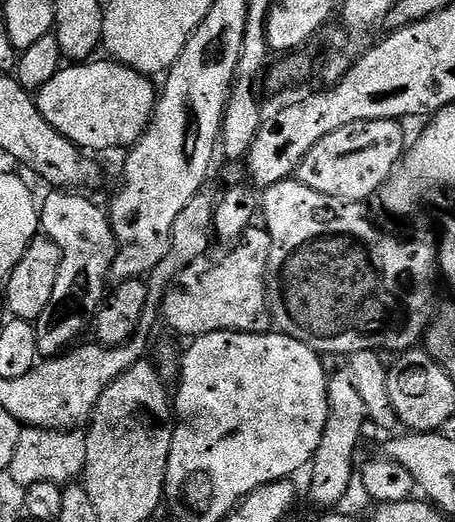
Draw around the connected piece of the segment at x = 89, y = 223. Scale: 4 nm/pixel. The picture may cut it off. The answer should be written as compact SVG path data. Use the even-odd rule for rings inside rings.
M51 189L48 192L38 204L39 225L42 234L57 245L59 268L49 306L39 319L34 320L34 325L40 356L58 357L79 341L79 334L86 327L88 330L93 316L102 307L109 291L111 262L115 259L116 249L115 234L104 208L102 211L89 196L78 195L80 192L75 189Z

